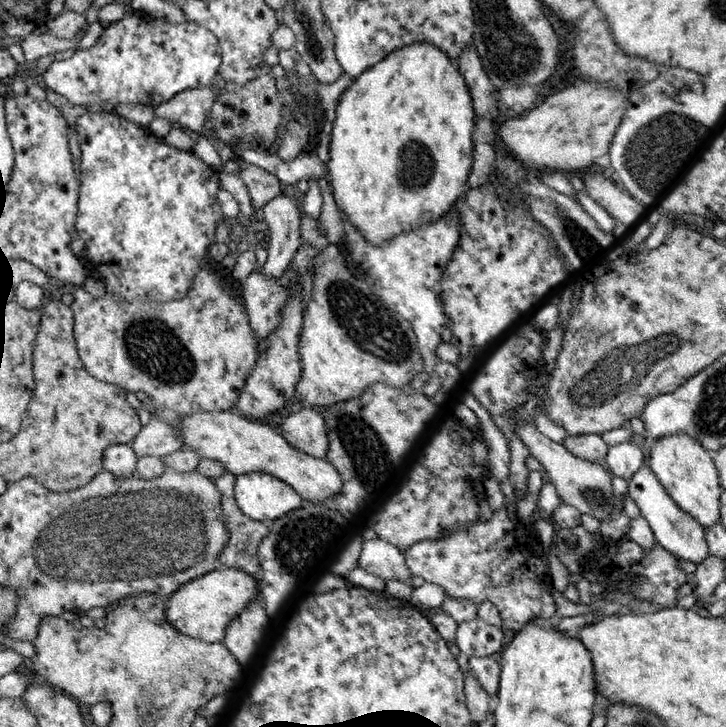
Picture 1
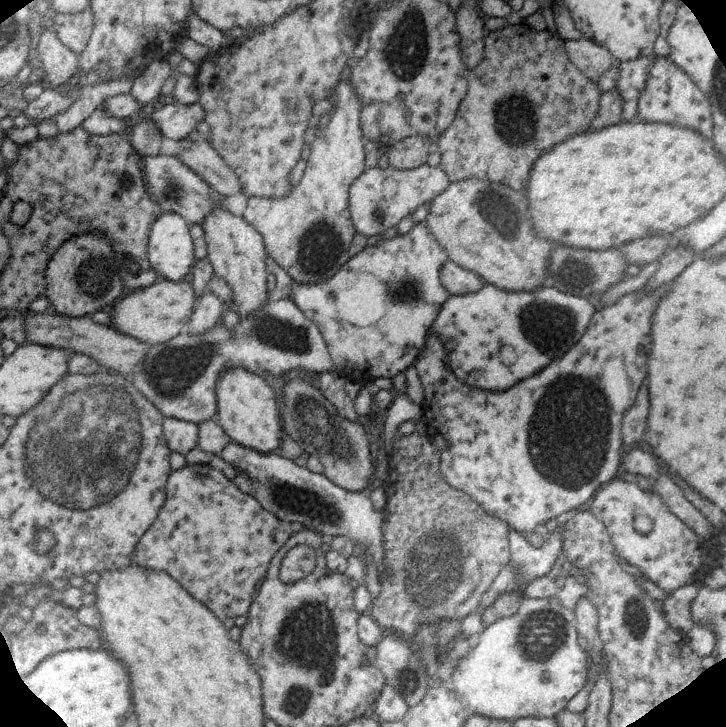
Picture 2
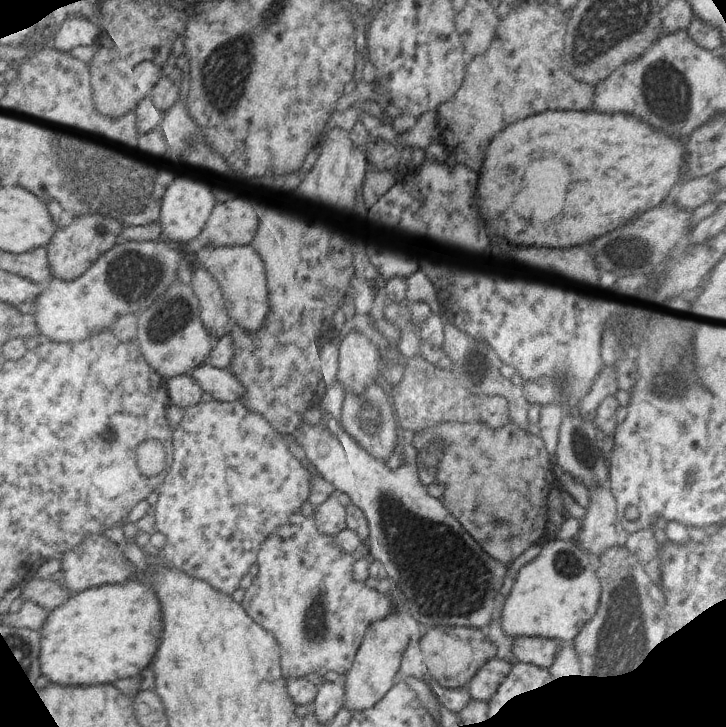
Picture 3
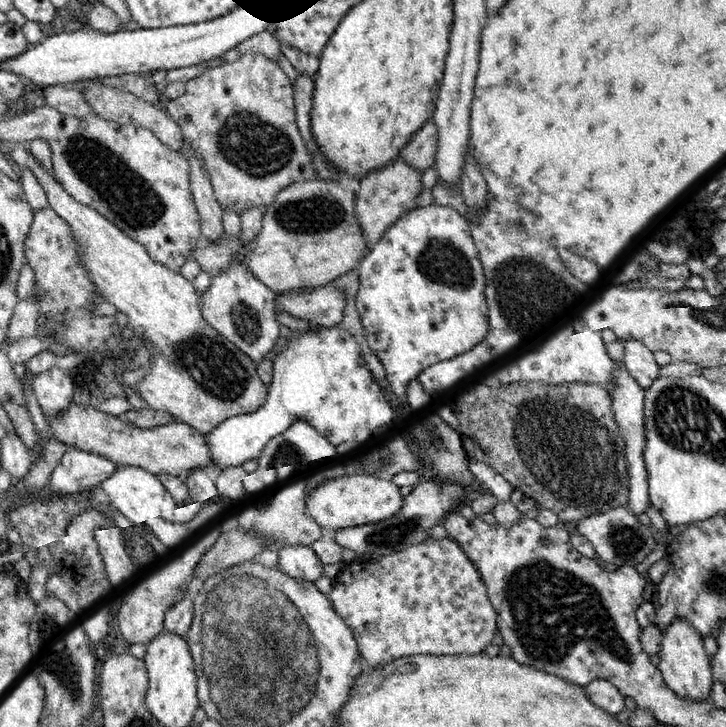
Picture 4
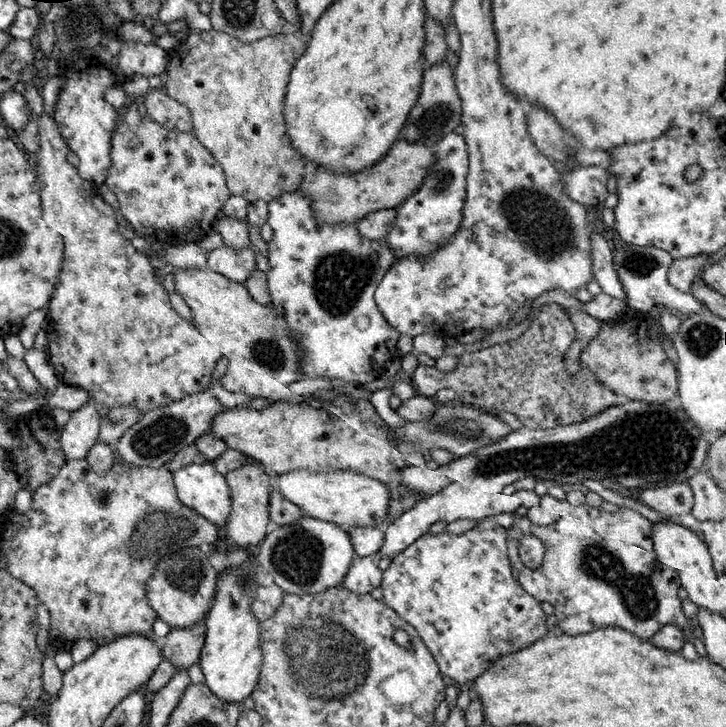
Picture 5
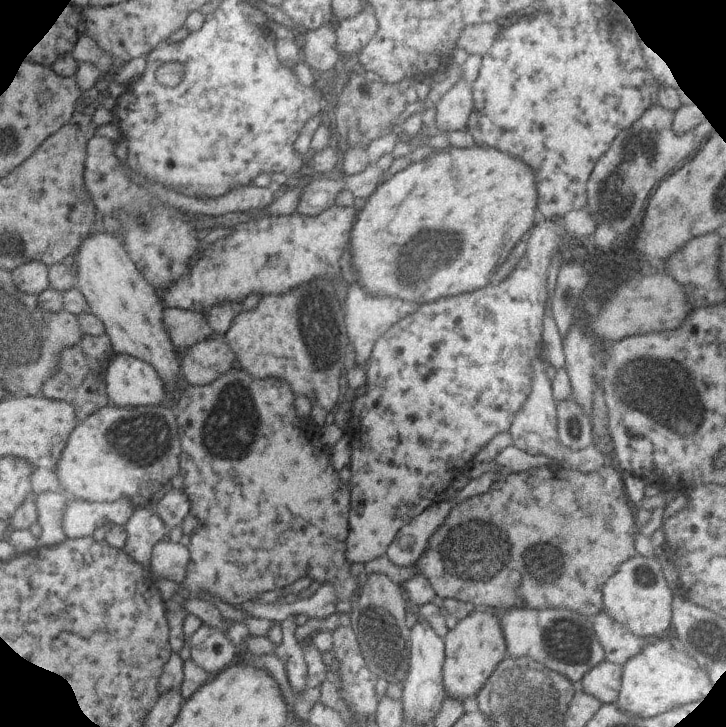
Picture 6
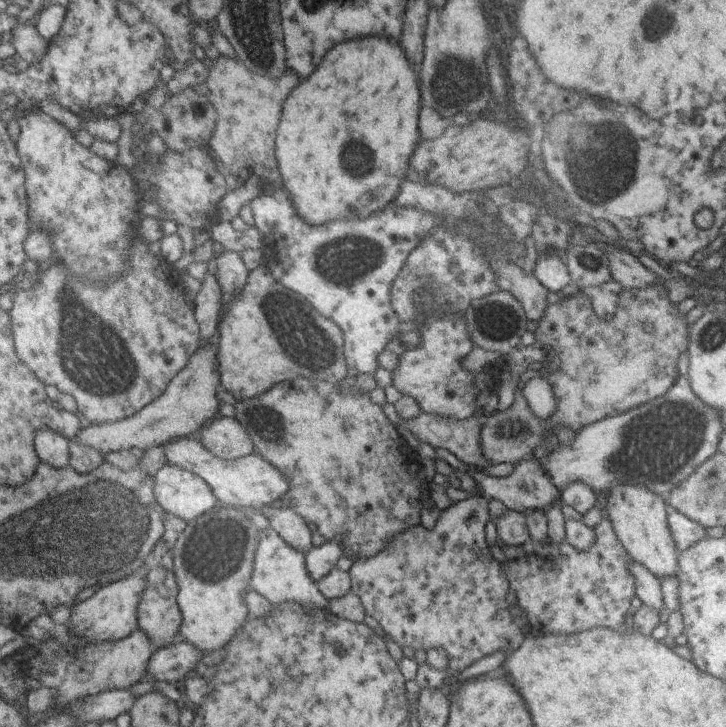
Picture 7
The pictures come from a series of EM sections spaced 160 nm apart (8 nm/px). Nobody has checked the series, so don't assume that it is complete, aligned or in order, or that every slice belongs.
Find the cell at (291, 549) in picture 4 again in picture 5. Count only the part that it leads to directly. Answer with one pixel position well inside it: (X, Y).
(363, 577)

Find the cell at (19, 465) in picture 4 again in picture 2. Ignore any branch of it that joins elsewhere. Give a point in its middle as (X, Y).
(146, 87)

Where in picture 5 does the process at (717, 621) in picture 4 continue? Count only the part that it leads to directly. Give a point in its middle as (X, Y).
(711, 504)

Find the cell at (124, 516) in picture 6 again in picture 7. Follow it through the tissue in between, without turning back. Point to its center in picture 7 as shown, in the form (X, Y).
(280, 575)

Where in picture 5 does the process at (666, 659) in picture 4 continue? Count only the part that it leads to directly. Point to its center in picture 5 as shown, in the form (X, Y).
(684, 560)

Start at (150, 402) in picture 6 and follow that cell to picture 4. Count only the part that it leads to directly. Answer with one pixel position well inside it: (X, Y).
(138, 494)

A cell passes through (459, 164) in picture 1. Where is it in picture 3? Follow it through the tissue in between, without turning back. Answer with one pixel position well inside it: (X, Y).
(569, 182)

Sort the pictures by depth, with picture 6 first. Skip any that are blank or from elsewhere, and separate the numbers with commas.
6, 1, 7, 3, 5, 2, 4

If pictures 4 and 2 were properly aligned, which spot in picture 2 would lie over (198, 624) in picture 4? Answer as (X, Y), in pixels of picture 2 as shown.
(69, 374)

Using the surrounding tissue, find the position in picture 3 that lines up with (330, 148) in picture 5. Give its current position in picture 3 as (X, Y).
(525, 183)

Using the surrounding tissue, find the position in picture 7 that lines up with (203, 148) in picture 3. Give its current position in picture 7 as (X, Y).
(133, 402)

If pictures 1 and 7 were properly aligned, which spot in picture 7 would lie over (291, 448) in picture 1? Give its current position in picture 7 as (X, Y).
(218, 450)

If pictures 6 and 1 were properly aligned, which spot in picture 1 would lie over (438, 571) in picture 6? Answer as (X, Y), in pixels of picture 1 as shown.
(602, 415)

